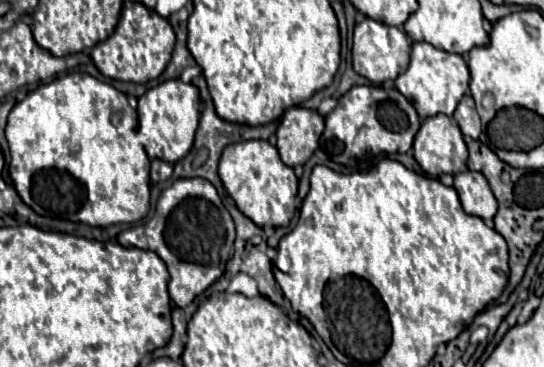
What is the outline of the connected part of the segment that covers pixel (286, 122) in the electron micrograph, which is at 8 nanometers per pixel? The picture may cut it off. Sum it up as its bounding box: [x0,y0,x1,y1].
[275,106,323,166]

